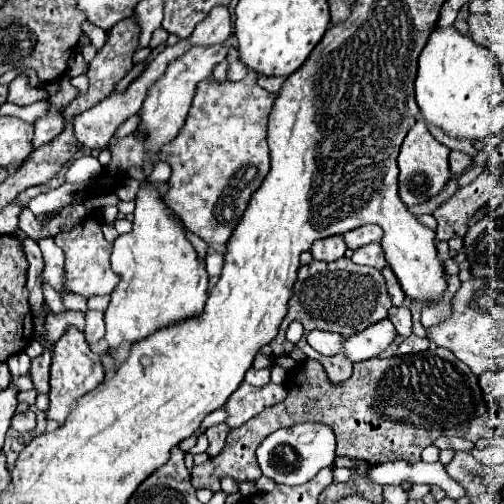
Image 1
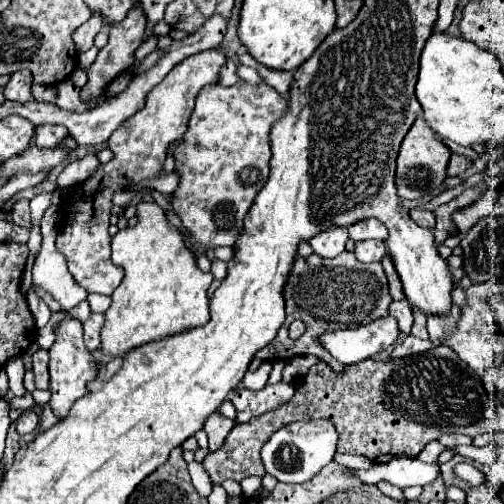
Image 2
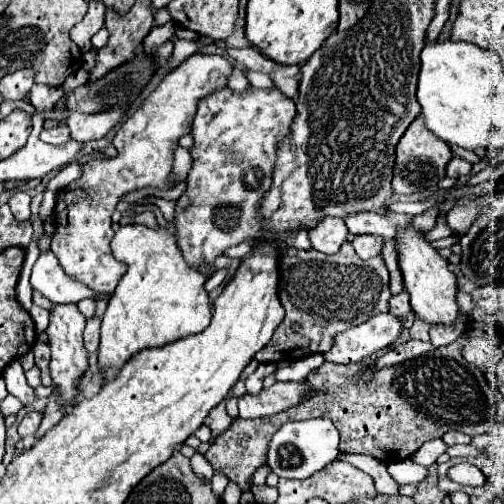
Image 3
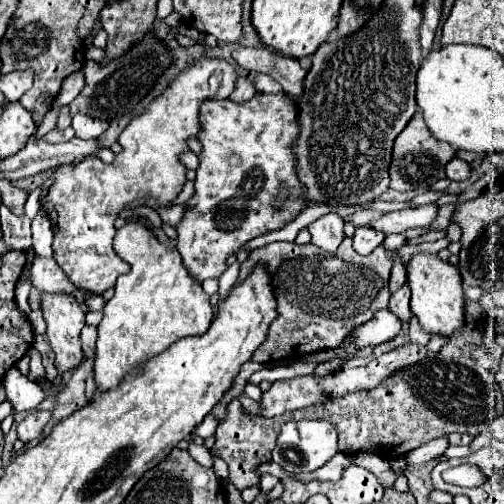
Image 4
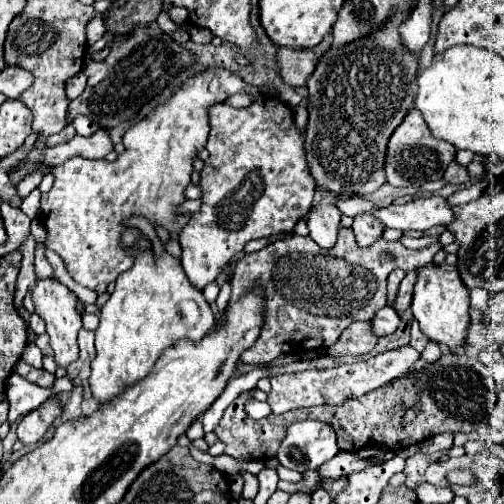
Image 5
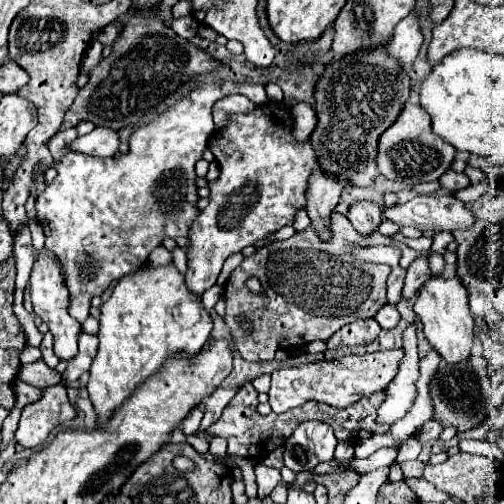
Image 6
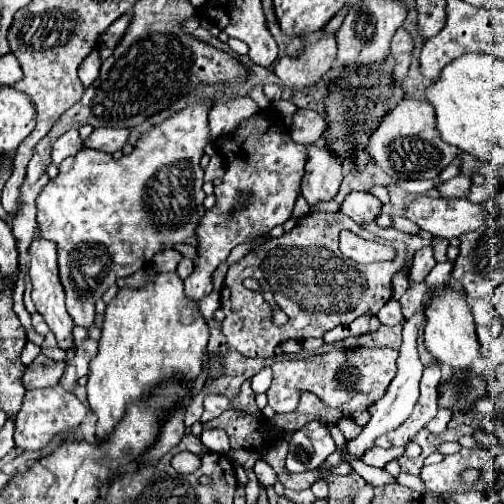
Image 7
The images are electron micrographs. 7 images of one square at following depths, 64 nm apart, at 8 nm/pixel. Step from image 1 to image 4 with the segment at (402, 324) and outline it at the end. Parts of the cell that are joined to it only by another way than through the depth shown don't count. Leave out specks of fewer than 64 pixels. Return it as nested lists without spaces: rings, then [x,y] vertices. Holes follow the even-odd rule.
[[[408,282],[396,290],[390,298],[390,306],[388,306],[402,322],[408,322],[412,318],[412,312],[410,312],[410,286]]]

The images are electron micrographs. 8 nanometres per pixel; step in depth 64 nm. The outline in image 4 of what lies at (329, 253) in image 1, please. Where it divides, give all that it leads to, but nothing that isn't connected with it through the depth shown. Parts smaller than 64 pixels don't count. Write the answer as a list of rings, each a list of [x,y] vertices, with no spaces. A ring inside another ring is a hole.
[[[326,214],[308,224],[308,230],[312,234],[312,244],[326,252],[336,252],[344,238],[344,220],[338,214]]]

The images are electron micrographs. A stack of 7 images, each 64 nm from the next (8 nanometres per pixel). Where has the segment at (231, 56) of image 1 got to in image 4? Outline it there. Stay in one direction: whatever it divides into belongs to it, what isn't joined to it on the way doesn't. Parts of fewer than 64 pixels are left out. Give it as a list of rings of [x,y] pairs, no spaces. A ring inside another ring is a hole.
[[[258,74],[254,86],[256,86],[256,90],[262,92],[262,94],[284,94],[284,96],[288,96],[288,94],[282,90],[282,86],[280,86],[276,80],[272,80],[268,74]]]

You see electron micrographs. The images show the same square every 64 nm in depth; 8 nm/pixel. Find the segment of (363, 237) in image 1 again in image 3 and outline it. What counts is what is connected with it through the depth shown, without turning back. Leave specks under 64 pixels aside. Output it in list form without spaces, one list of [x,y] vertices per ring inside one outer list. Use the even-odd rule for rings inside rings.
[[[354,212],[348,214],[346,226],[352,234],[374,234],[382,236],[384,240],[390,240],[396,236],[398,228],[406,228],[414,222],[414,214],[378,214],[378,212]]]

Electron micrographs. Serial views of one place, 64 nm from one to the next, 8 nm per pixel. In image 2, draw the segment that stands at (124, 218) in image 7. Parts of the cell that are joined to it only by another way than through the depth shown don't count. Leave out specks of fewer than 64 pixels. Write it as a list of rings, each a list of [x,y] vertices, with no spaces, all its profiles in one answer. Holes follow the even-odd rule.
[[[206,50],[182,60],[176,68],[168,72],[168,76],[156,84],[148,96],[142,110],[130,116],[108,140],[108,148],[114,152],[114,158],[106,164],[100,164],[82,184],[78,184],[66,198],[64,210],[66,216],[58,228],[56,248],[66,258],[68,270],[74,280],[84,286],[88,292],[112,294],[116,286],[124,278],[124,270],[114,266],[110,260],[110,210],[112,196],[134,184],[144,180],[152,180],[162,176],[164,160],[168,154],[168,146],[184,136],[188,128],[188,120],[194,112],[194,102],[200,90],[208,84],[218,84],[220,70],[226,64],[226,58],[220,50]]]

